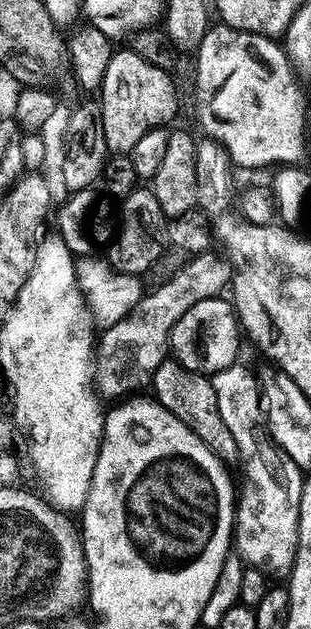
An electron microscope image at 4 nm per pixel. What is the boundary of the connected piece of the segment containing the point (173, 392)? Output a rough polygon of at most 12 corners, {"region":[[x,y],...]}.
{"region":[[173,357],[152,395],[223,461],[238,454],[200,371]]}

